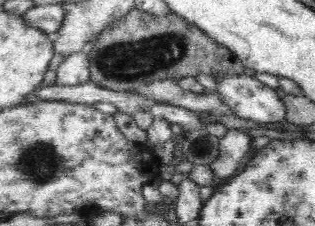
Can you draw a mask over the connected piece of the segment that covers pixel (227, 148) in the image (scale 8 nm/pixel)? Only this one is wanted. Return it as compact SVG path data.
M228 130L228 133L219 140L218 158L209 167L214 173L211 186L218 186L224 178L232 176L242 158L251 149L252 137L246 130Z

